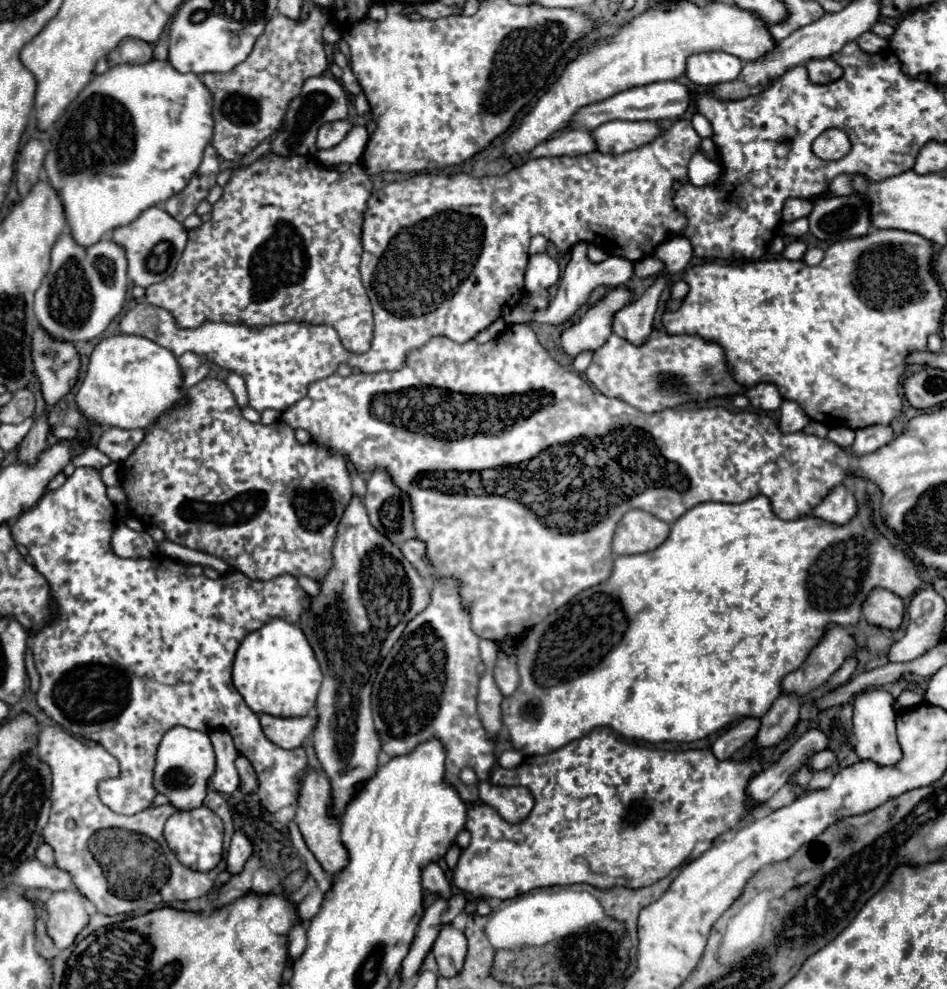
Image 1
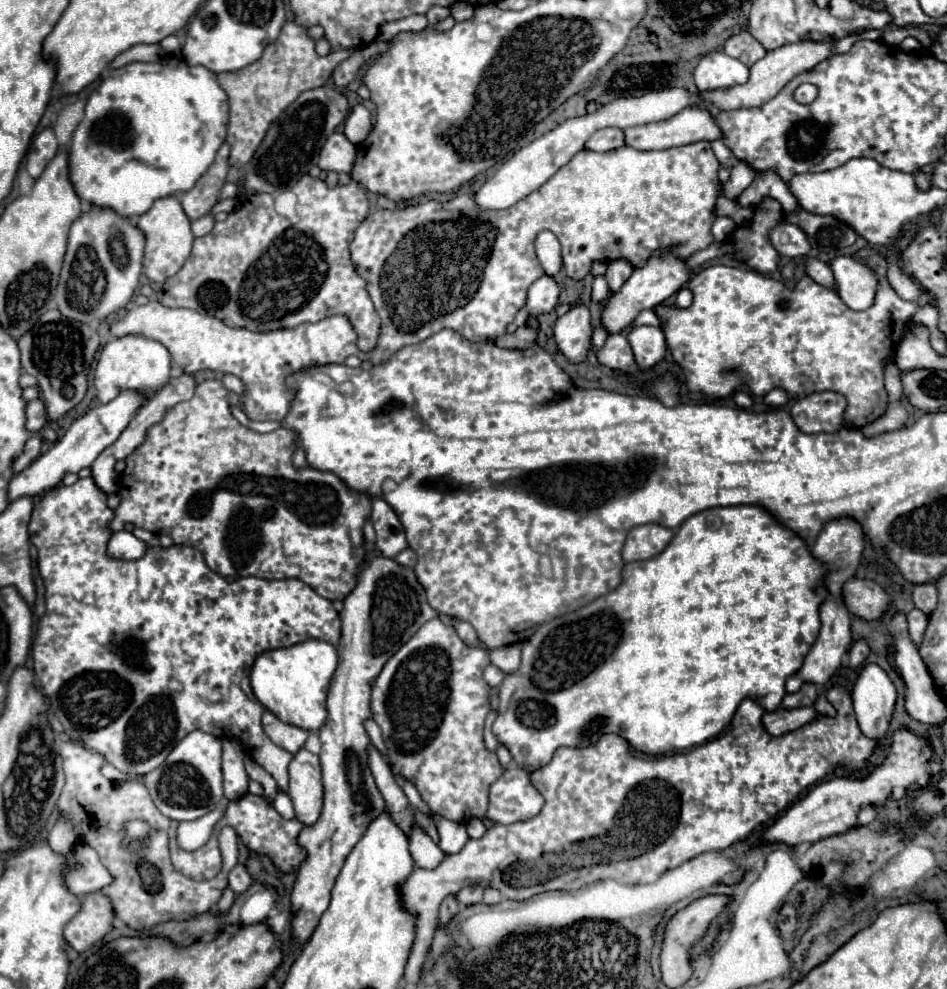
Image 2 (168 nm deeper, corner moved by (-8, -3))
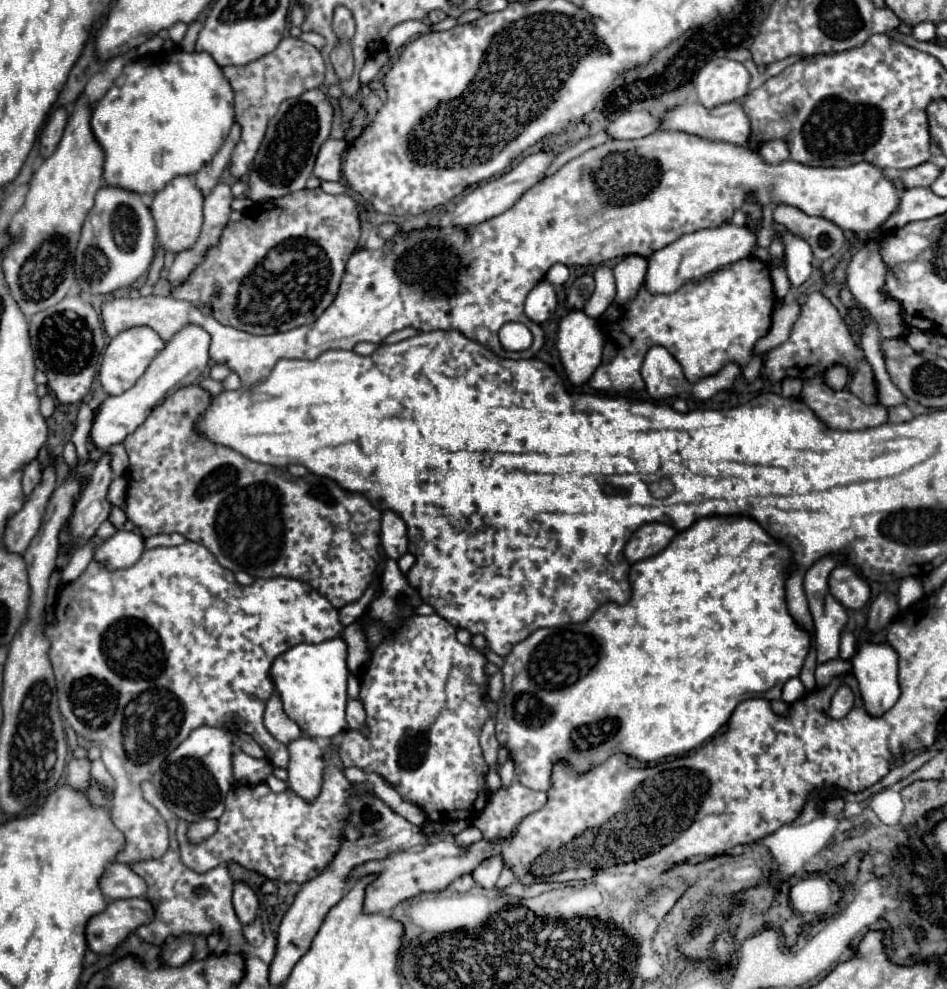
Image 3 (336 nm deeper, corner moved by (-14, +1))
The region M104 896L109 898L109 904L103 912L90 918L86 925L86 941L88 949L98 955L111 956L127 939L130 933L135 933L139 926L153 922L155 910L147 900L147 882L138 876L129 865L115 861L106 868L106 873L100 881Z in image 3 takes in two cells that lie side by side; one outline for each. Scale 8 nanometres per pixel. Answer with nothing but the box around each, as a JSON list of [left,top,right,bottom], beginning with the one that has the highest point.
[[100,861,148,901],[86,898,153,956]]

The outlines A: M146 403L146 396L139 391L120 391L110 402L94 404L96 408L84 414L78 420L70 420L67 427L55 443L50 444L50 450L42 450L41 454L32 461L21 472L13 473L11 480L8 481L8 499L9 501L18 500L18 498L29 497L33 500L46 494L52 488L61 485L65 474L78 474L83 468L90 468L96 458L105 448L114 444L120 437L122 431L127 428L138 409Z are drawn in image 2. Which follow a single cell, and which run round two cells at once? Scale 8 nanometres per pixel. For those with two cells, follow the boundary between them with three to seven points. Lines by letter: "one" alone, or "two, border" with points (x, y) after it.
A: one

